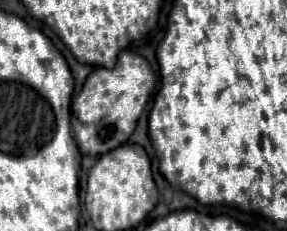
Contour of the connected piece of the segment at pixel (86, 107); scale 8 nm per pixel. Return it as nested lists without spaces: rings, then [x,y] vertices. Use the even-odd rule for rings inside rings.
[[[122,50],[114,68],[96,68],[90,72],[80,94],[72,100],[72,130],[80,152],[86,156],[100,156],[122,146],[134,132],[154,84],[156,78],[150,64],[132,50]]]

